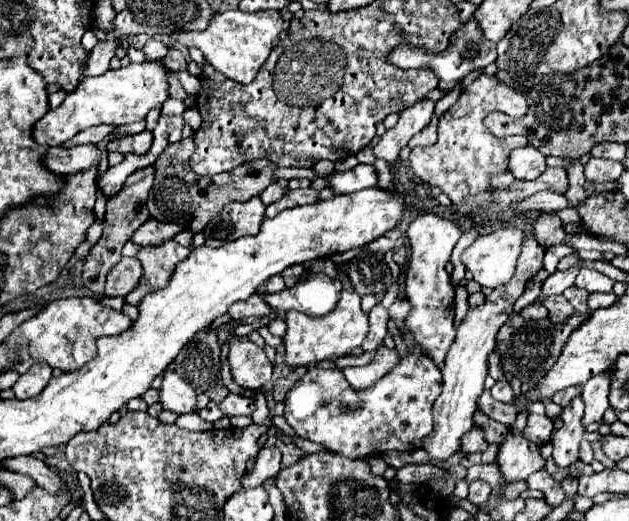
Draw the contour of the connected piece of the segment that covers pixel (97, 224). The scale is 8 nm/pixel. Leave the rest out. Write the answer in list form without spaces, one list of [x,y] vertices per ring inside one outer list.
[[[95,219],[93,221],[93,225],[87,229],[87,237],[85,237],[85,241],[89,243],[89,245],[95,245],[97,241],[99,241],[99,237],[101,237],[101,233],[103,233],[103,219]]]

